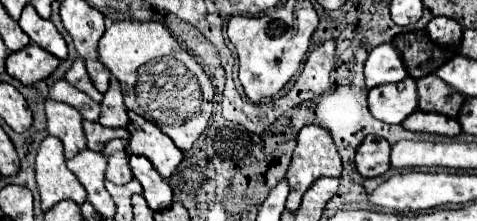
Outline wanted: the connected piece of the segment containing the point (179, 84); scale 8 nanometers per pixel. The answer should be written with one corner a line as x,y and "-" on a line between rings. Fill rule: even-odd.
154,21
112,23
98,45
100,63
120,81
130,111
152,121
180,151
192,149
212,115
214,87
204,69
178,45
170,31

